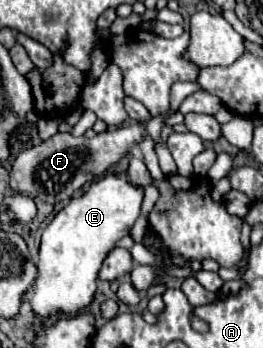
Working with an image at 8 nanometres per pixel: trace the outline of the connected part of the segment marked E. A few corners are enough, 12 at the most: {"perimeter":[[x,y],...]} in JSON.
{"perimeter":[[107,173],[45,227],[23,303],[79,315],[143,189]]}

